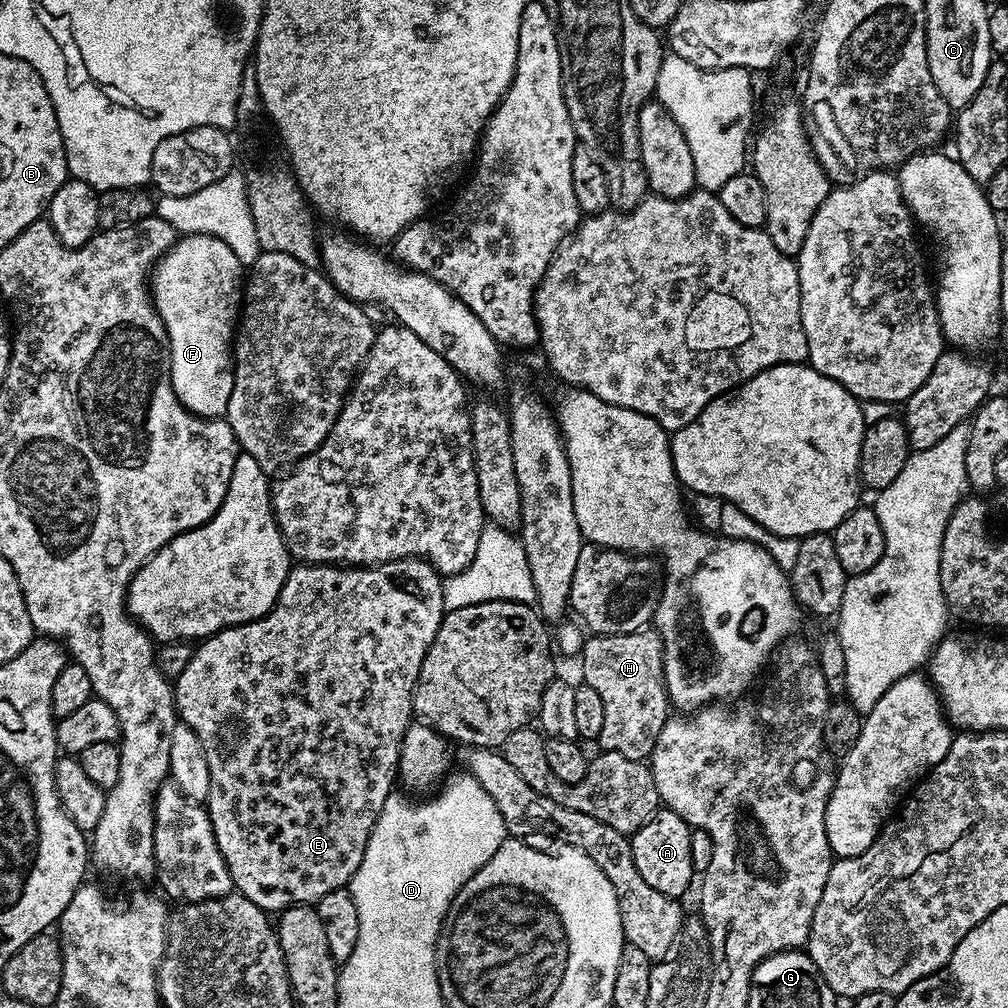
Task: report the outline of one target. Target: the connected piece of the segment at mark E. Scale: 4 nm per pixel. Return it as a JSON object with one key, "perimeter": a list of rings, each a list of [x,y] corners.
{"perimeter":[[[413,558],[410,560],[387,560],[384,564],[375,566],[333,566],[330,564],[306,564],[297,563],[289,567],[288,577],[282,586],[282,590],[276,599],[276,607],[270,609],[265,616],[258,620],[251,620],[249,624],[236,624],[232,628],[223,628],[220,632],[215,632],[213,636],[201,639],[195,645],[190,662],[186,665],[186,670],[178,674],[174,681],[172,698],[176,705],[176,715],[179,723],[190,726],[202,744],[202,750],[206,756],[206,766],[210,770],[210,790],[206,801],[206,809],[210,822],[213,824],[213,834],[216,839],[218,850],[221,851],[222,858],[229,868],[232,886],[240,895],[250,898],[254,906],[258,906],[263,912],[269,914],[279,914],[285,908],[293,908],[295,904],[306,904],[315,906],[316,903],[325,896],[330,894],[330,890],[339,888],[348,888],[351,885],[354,874],[358,866],[362,866],[362,854],[366,854],[366,842],[370,842],[370,834],[374,830],[374,822],[380,816],[382,806],[386,798],[393,795],[395,785],[398,780],[398,769],[400,767],[400,747],[404,741],[404,735],[408,725],[413,723],[414,713],[412,711],[412,695],[414,686],[418,682],[418,674],[422,670],[422,662],[426,658],[426,650],[430,650],[430,642],[434,642],[434,634],[438,634],[438,626],[444,621],[444,580],[439,572],[432,567],[426,560]]]}

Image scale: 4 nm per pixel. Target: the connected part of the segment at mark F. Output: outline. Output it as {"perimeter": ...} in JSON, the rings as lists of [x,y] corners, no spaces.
{"perimeter":[[[181,235],[170,251],[156,261],[150,273],[150,299],[168,335],[168,377],[180,403],[196,416],[220,418],[227,413],[230,390],[234,390],[234,333],[245,276],[245,265],[226,242],[213,236],[186,235]]]}

